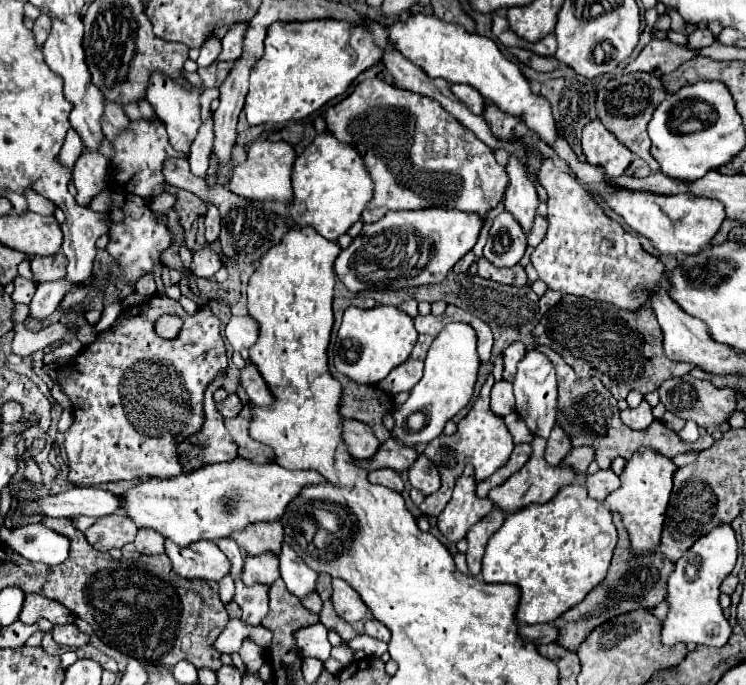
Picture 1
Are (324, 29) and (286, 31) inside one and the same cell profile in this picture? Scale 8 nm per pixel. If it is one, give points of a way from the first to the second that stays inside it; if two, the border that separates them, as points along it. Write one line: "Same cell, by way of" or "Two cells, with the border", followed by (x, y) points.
Same cell, by way of (309, 28)

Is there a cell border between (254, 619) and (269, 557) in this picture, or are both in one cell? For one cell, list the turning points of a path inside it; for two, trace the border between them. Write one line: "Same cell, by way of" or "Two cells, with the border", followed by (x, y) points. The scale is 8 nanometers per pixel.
Two cells, with the border (240, 577), (241, 580), (247, 586), (252, 586), (256, 583), (261, 583), (269, 586)

